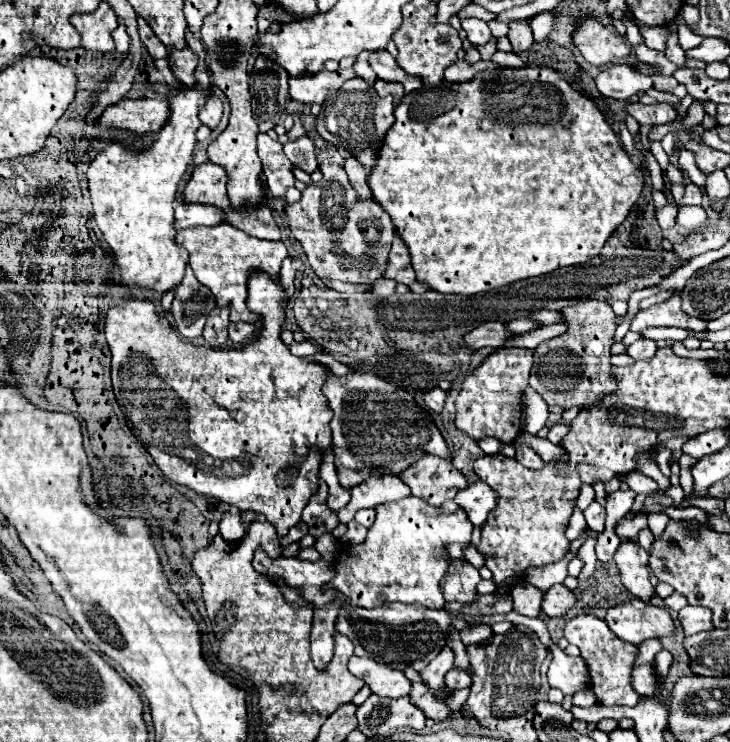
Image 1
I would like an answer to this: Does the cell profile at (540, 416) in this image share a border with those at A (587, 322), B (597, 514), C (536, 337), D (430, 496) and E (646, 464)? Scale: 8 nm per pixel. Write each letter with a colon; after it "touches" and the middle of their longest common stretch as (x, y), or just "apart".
A: touches (539, 394)
B: apart
C: apart
D: apart
E: apart

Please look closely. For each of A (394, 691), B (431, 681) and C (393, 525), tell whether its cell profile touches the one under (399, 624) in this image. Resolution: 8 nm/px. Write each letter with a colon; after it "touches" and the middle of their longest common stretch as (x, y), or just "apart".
A: touches (378, 661)
B: touches (432, 659)
C: touches (390, 603)

